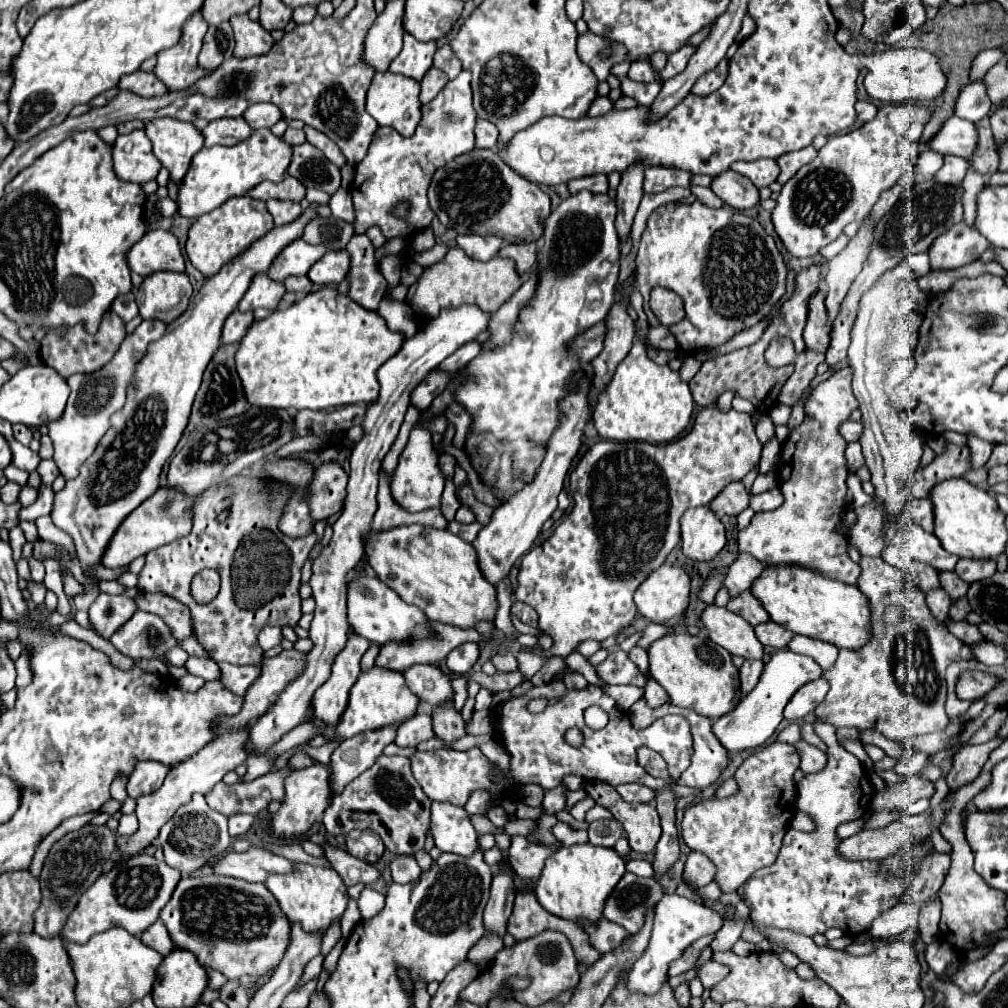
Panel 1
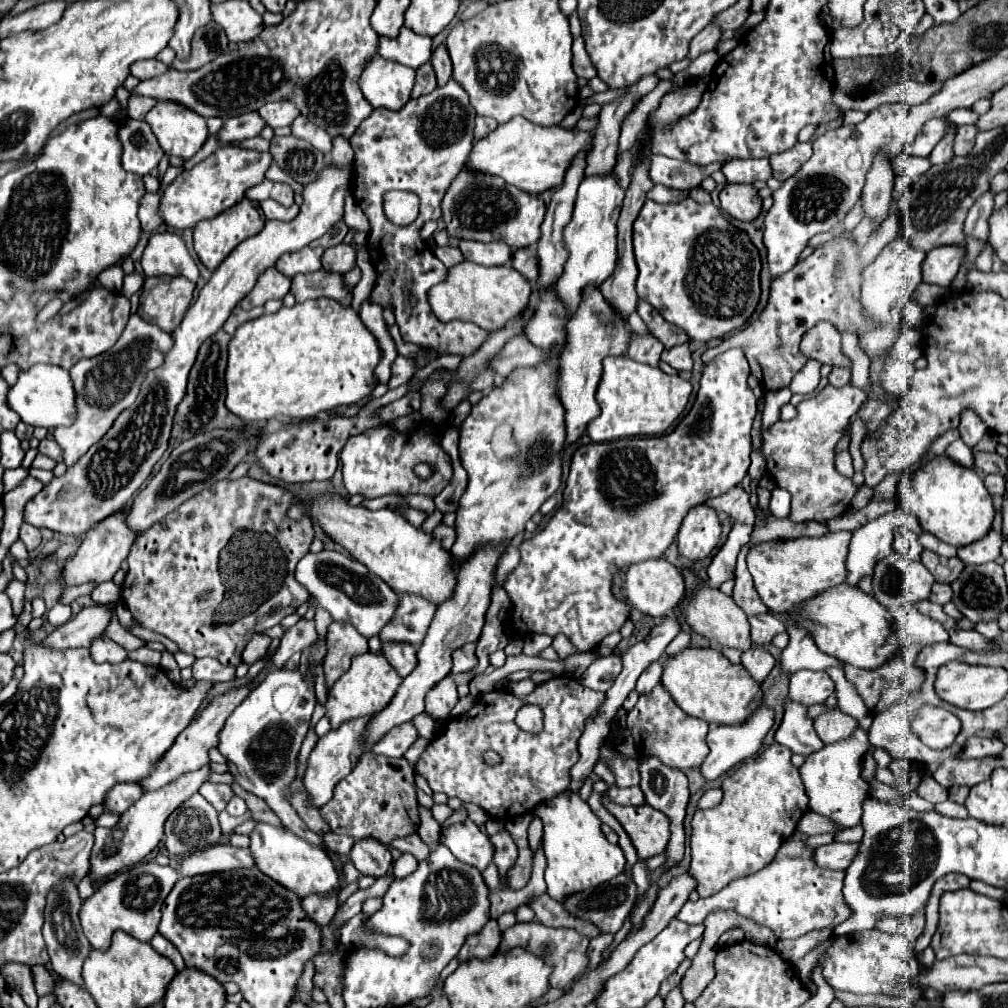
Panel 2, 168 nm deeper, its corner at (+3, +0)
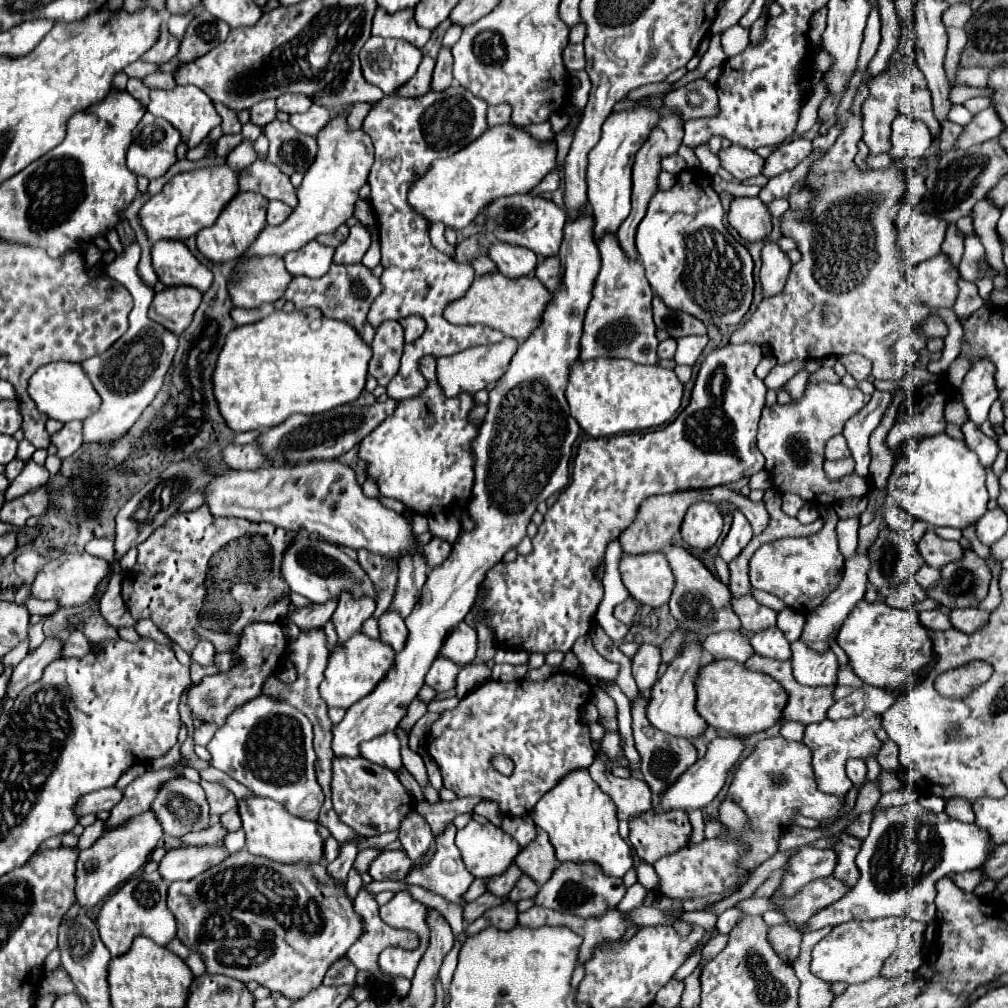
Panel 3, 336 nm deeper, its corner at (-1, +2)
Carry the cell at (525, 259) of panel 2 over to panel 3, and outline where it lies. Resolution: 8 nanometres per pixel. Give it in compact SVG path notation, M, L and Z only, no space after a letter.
M541 257L541 261L535 267L535 277L549 289L557 289L559 285L559 259L557 257Z

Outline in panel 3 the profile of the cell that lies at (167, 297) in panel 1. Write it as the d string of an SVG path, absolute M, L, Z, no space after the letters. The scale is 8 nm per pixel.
M171 285L155 293L153 299L155 311L149 311L149 317L161 323L165 329L179 335L189 325L199 303L201 303L199 289L189 285Z

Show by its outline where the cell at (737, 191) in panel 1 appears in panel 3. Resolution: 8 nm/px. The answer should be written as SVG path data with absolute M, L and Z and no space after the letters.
M735 197L727 219L747 241L761 241L771 233L771 213L759 197Z

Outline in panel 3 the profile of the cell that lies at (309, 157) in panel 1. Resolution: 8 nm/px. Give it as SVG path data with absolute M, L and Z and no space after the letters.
M271 121L265 129L269 139L269 161L283 173L305 175L317 157L317 141L305 133L293 129L291 123Z

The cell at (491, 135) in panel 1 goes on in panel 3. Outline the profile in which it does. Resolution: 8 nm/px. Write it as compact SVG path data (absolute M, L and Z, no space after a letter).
M491 105L487 109L487 123L489 123L489 127L505 123L505 121L509 121L509 105Z

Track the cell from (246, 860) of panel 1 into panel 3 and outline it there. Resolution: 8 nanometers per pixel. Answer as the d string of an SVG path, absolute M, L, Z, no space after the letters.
M207 845L207 847L179 847L167 851L167 855L159 863L159 873L167 883L173 881L189 881L203 871L211 869L213 865L219 865L225 861L231 853L225 847L219 845Z

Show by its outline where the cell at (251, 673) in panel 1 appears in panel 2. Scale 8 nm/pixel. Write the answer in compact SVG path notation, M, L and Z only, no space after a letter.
M211 657L195 659L195 663L191 665L191 669L193 669L193 677L197 681L203 679L203 681L217 683L217 681L231 681L231 679L235 679L235 669L221 665L215 659L211 659Z

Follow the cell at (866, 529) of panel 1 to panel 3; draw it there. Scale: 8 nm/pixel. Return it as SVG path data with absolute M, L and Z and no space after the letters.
M835 513L825 517L825 525L817 535L777 539L761 545L749 561L749 573L755 589L777 595L793 611L803 615L811 613L837 587L843 573L843 553L839 551L839 539L835 533Z

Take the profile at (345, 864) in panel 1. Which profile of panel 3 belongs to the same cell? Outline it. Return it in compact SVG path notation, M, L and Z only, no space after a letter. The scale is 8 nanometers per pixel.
M259 695L237 707L207 745L211 765L249 787L259 797L281 803L291 815L317 821L323 793L315 781L311 721L281 697Z

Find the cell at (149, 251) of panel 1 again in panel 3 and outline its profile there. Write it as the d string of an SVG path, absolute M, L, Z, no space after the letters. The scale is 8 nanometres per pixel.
M161 239L153 245L153 269L163 285L191 285L201 293L209 289L213 273L197 261L183 241Z

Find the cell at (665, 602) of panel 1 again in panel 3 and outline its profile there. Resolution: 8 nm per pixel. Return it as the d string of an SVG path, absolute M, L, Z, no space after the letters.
M663 553L623 555L619 571L623 585L641 605L661 607L669 603L675 587L675 575Z

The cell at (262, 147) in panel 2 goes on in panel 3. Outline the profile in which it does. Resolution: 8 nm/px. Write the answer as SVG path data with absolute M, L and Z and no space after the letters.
M241 134L223 135L216 143L215 152L220 157L227 157L236 146L238 146L243 137Z

